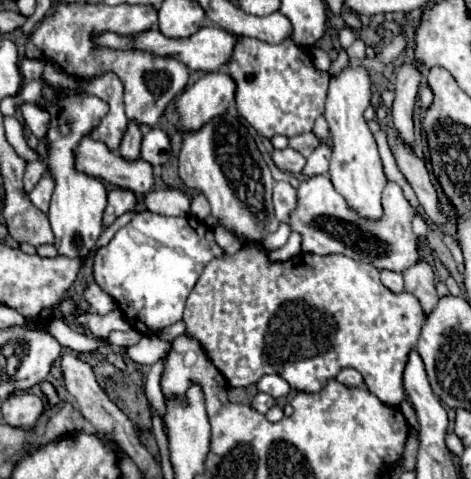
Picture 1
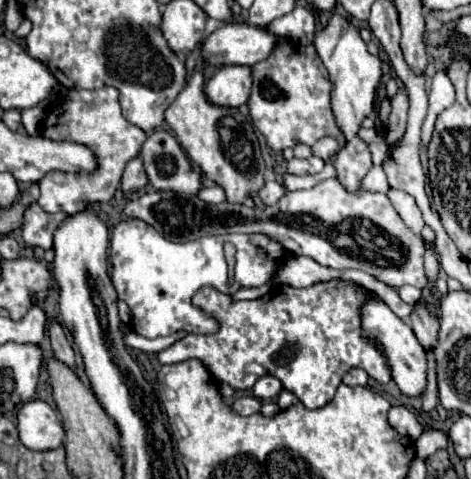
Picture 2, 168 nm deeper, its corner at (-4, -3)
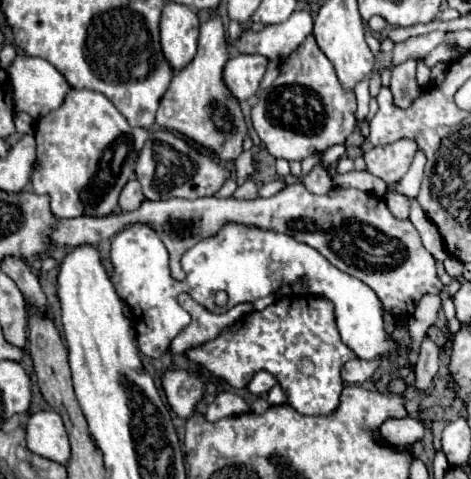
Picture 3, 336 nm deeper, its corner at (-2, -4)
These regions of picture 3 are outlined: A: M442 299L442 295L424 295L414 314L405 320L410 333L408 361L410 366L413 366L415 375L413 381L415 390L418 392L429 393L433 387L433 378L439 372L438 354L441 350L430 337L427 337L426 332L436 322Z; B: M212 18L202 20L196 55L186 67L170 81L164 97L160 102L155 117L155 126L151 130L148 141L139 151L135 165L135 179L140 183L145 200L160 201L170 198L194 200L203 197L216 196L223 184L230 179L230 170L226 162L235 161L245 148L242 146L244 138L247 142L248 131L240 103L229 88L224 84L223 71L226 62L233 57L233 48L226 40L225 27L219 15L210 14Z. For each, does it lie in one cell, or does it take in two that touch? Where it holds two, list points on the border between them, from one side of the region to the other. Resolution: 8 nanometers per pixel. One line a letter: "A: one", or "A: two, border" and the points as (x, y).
A: two, border (426, 337), (418, 348), (414, 367)
B: two, border (155, 127), (175, 130), (208, 148), (225, 162)

